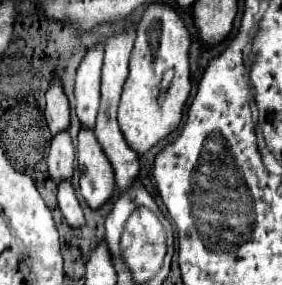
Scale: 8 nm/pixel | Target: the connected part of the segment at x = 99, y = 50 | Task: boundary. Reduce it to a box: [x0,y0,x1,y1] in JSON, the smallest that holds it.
[76,44,104,126]

